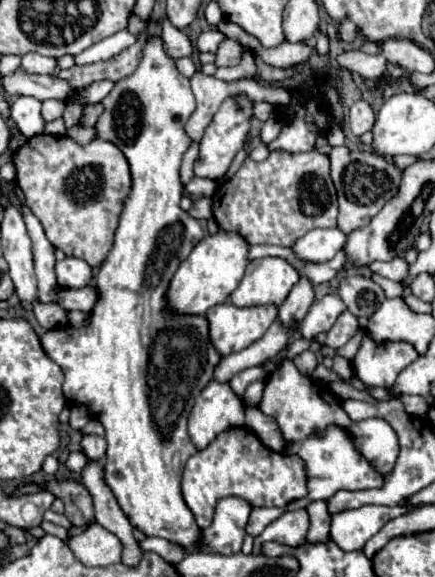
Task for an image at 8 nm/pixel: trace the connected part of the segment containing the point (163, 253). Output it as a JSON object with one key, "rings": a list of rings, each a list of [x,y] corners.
{"rings":[[[153,35],[145,41],[143,45],[143,59],[139,63],[139,67],[135,69],[135,73],[131,73],[129,77],[123,77],[121,81],[115,83],[115,87],[111,89],[111,93],[101,101],[103,105],[103,113],[101,117],[97,119],[95,123],[95,129],[97,129],[97,137],[103,139],[103,141],[111,141],[113,145],[117,145],[127,161],[129,161],[129,167],[131,167],[131,177],[133,177],[133,187],[131,187],[131,193],[125,201],[125,209],[123,209],[123,215],[119,219],[119,227],[115,231],[115,243],[113,243],[113,249],[111,253],[107,255],[107,259],[103,261],[95,281],[97,281],[97,291],[99,291],[99,301],[95,305],[95,309],[89,313],[89,323],[83,325],[83,327],[73,327],[73,325],[67,325],[63,331],[53,331],[49,329],[43,337],[41,337],[41,345],[45,349],[45,353],[63,369],[63,375],[65,375],[65,381],[63,381],[63,395],[69,403],[83,403],[89,413],[99,419],[105,427],[105,439],[107,439],[107,455],[105,455],[105,481],[109,485],[109,489],[115,493],[115,499],[119,503],[119,507],[123,509],[123,513],[129,517],[131,525],[137,527],[139,531],[143,531],[145,535],[157,535],[157,537],[163,537],[163,539],[169,539],[171,543],[177,543],[177,545],[183,545],[187,549],[193,549],[193,551],[199,551],[195,547],[195,543],[199,541],[199,527],[195,523],[195,517],[193,513],[189,511],[189,507],[185,505],[183,497],[181,497],[181,473],[183,473],[183,465],[185,461],[197,451],[197,447],[191,443],[189,435],[187,435],[187,415],[195,403],[195,397],[201,393],[201,389],[211,381],[211,375],[213,375],[213,369],[215,365],[219,363],[219,353],[215,351],[215,347],[211,345],[209,341],[209,331],[207,331],[207,319],[205,317],[193,317],[193,315],[177,315],[169,309],[165,309],[165,291],[167,291],[167,283],[169,279],[173,277],[173,273],[177,271],[177,267],[181,265],[183,259],[187,259],[187,255],[191,253],[191,249],[205,237],[205,231],[201,227],[201,223],[191,217],[187,211],[183,211],[179,207],[179,201],[181,201],[181,195],[183,195],[183,183],[179,179],[179,167],[181,167],[181,157],[183,153],[187,151],[191,139],[189,135],[185,133],[185,123],[187,119],[193,115],[195,111],[195,97],[191,93],[191,85],[189,85],[189,79],[183,77],[179,71],[177,71],[177,59],[169,57],[165,53],[165,47],[163,47],[163,39],[161,35]]]}

